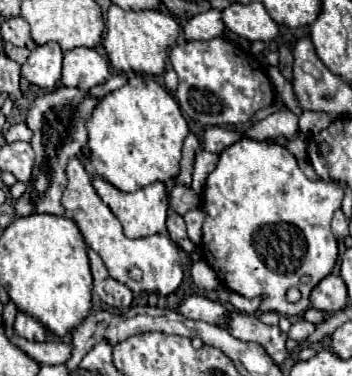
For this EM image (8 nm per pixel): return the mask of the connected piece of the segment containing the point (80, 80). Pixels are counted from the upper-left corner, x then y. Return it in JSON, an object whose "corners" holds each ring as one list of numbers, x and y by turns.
{"corners":[[74,48,64,52,62,84,90,90,110,76,108,60,92,48]]}

